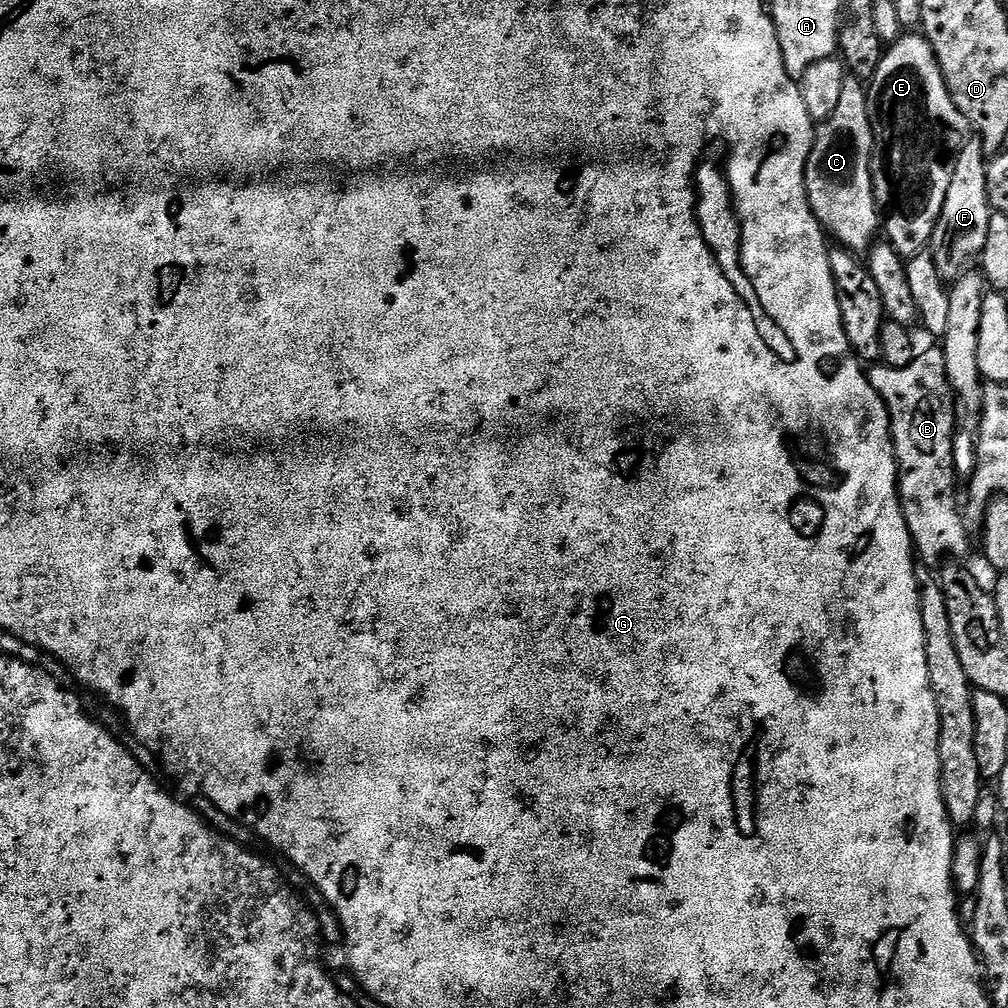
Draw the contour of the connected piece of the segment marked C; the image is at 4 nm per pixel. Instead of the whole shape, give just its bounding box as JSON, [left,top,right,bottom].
[804,78,882,254]

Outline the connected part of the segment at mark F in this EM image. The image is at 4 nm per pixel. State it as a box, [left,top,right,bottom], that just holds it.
[930,134,994,282]

